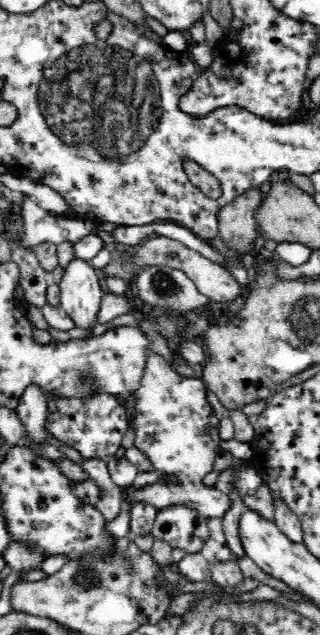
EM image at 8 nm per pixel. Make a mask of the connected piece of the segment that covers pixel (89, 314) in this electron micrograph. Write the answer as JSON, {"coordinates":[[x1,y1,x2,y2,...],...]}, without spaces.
{"coordinates":[[74,256,73,260,63,270,60,284,60,302,80,329,87,329,93,325,100,306,100,300,104,294,104,288,100,282,99,271,91,266,90,261]]}

